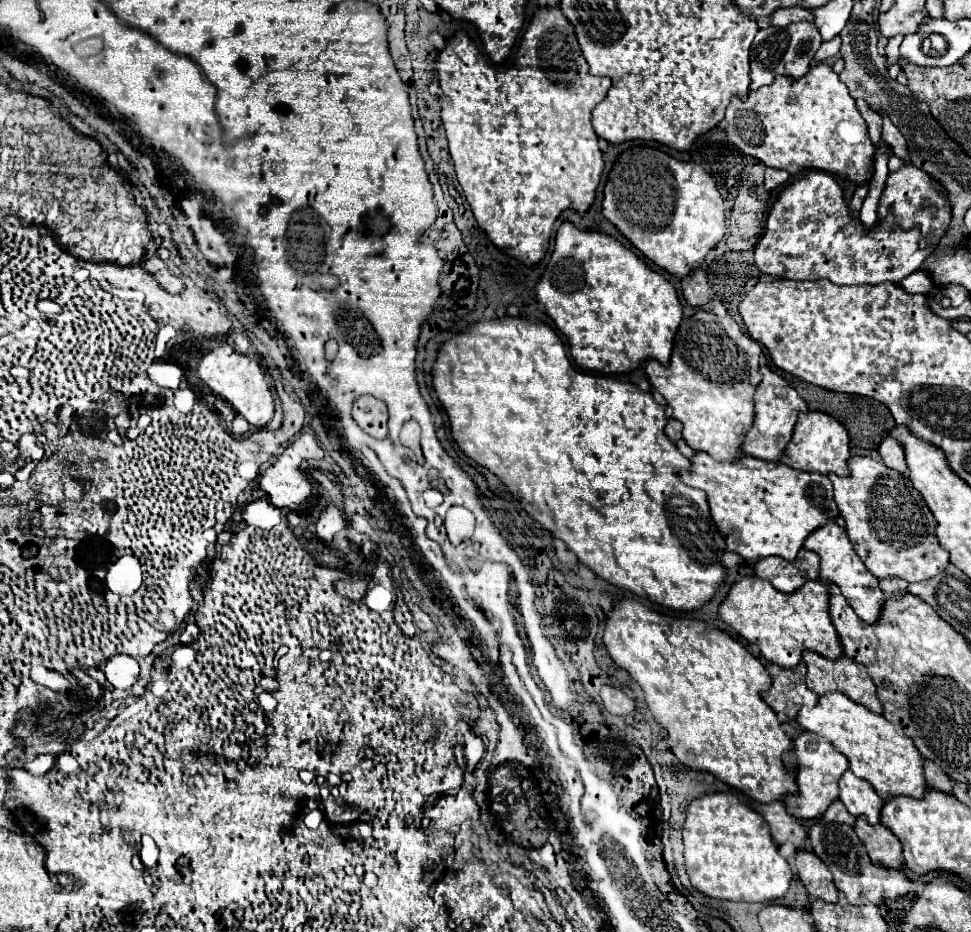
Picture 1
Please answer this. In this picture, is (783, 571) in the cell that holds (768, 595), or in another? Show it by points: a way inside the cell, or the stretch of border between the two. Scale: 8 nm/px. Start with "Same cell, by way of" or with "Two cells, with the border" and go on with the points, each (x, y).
Two cells, with the border (755, 575), (769, 580), (776, 590), (787, 593), (795, 592), (808, 580), (819, 579)

